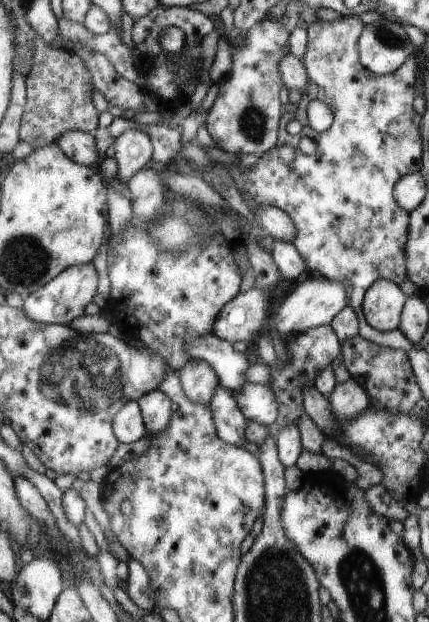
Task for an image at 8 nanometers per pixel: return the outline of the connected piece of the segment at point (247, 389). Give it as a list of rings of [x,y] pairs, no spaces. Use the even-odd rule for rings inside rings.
[[[246,382],[246,385],[242,385],[240,393],[233,393],[233,395],[245,419],[273,427],[278,417],[278,403],[269,384],[257,385]]]

